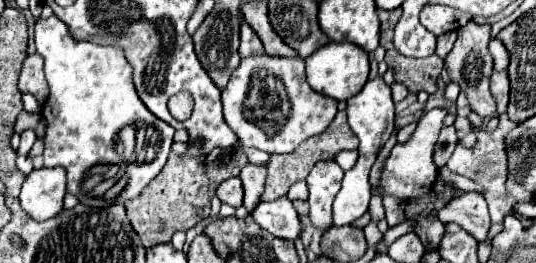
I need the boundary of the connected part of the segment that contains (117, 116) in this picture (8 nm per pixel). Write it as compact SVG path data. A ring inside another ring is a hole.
M58 18L36 20L36 50L44 58L44 72L50 84L50 96L42 106L42 116L46 118L46 148L43 151L45 167L62 166L68 172L68 192L74 194L82 204L88 206L108 206L104 198L92 198L82 190L82 182L88 170L96 164L104 164L112 154L116 154L116 134L126 124L152 124L162 134L162 144L158 150L150 150L146 166L128 172L128 192L122 192L122 202L136 198L144 186L162 170L170 154L174 128L156 120L132 84L132 66L124 60L124 50L116 46L94 44L88 40L76 40L68 26Z

